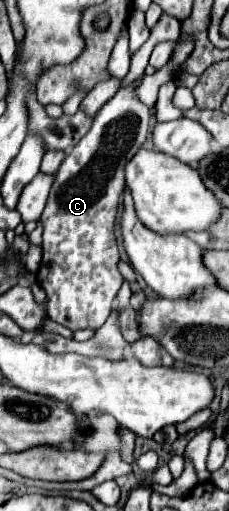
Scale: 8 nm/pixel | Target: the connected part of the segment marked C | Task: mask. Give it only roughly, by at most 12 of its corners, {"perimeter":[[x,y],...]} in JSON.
{"perimeter":[[135,94],[97,112],[41,214],[49,318],[101,328],[123,284],[113,222],[149,134]]}

